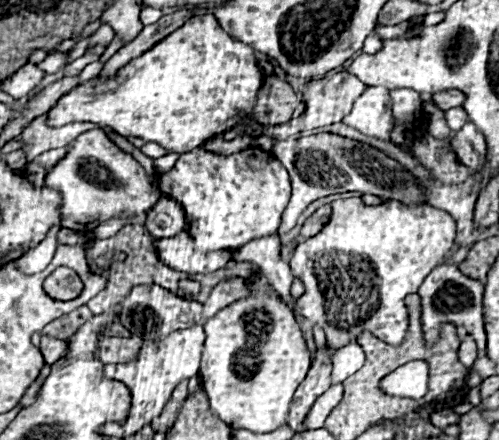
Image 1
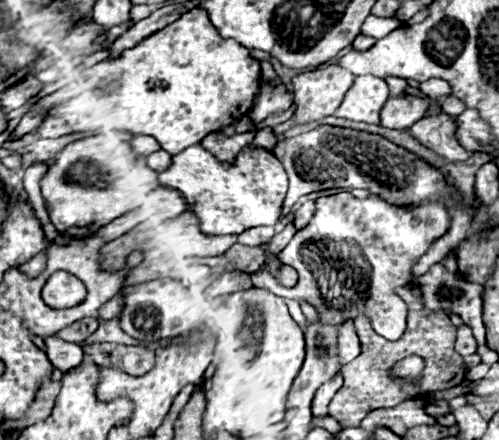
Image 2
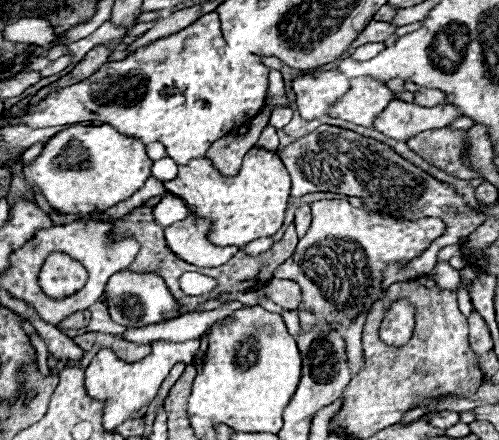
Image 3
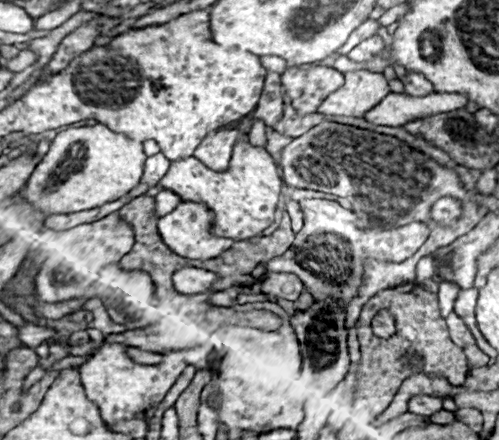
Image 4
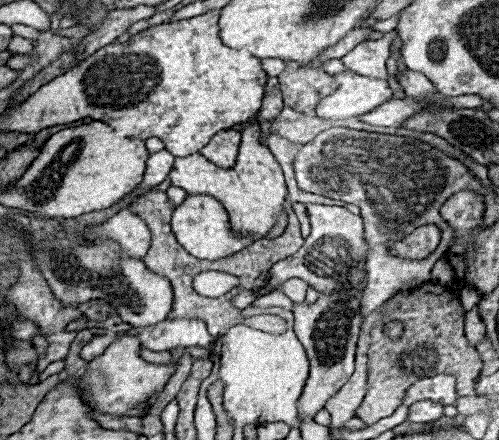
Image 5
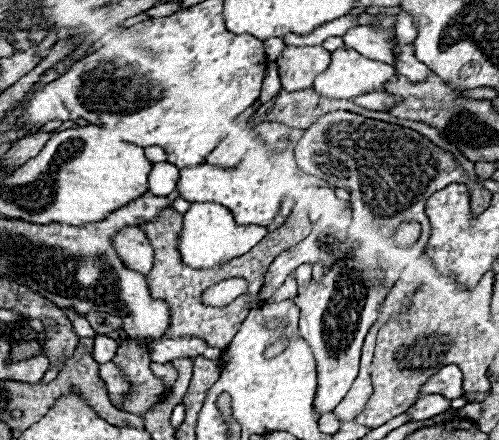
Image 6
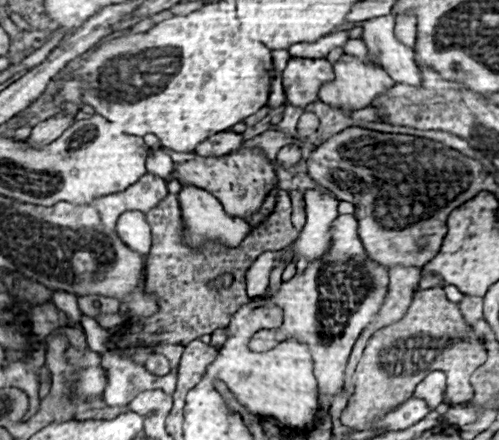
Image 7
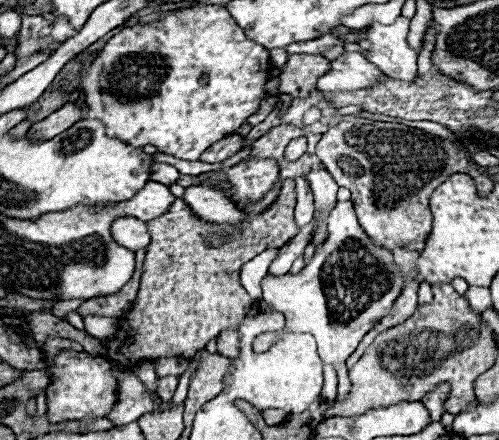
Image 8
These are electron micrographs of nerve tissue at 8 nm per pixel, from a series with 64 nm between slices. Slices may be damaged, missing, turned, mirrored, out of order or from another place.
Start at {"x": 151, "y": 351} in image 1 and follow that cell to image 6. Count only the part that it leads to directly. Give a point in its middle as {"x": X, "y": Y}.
{"x": 132, "y": 358}

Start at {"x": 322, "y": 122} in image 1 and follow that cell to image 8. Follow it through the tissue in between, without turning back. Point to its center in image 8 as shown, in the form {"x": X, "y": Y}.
{"x": 299, "y": 79}

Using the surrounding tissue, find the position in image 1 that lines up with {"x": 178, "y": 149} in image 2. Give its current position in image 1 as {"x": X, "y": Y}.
{"x": 180, "y": 154}

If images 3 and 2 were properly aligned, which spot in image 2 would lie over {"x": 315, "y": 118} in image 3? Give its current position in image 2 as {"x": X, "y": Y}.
{"x": 314, "y": 115}

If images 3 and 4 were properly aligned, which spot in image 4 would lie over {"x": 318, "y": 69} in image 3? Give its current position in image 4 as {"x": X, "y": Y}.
{"x": 318, "y": 68}

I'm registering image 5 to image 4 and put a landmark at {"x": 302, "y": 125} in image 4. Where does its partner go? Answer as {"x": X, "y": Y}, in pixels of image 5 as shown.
{"x": 307, "y": 132}

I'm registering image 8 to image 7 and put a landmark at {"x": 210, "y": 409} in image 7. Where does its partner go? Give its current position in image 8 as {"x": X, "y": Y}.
{"x": 219, "y": 428}

